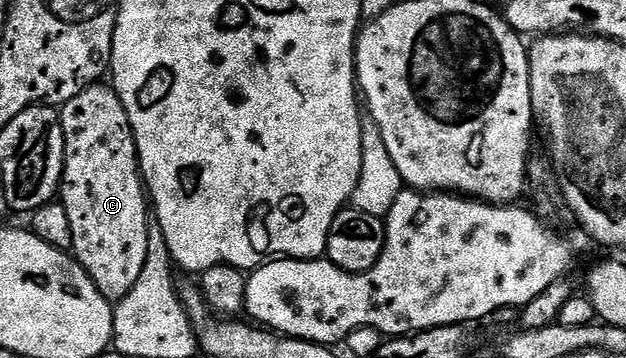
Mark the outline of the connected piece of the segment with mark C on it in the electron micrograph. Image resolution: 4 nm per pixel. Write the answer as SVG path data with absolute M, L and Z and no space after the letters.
M93 84L79 90L78 93L68 102L63 103L60 110L60 123L64 133L64 175L60 177L60 189L58 191L58 201L64 205L66 212L70 216L70 232L72 233L71 253L74 255L85 272L94 280L98 292L102 292L104 299L110 303L117 303L123 300L126 292L134 288L138 280L138 275L142 272L146 264L146 244L148 243L148 224L150 221L150 199L146 193L144 179L140 172L140 159L136 157L136 137L132 135L132 129L126 116L126 108L122 100L116 95L115 90L108 84Z

